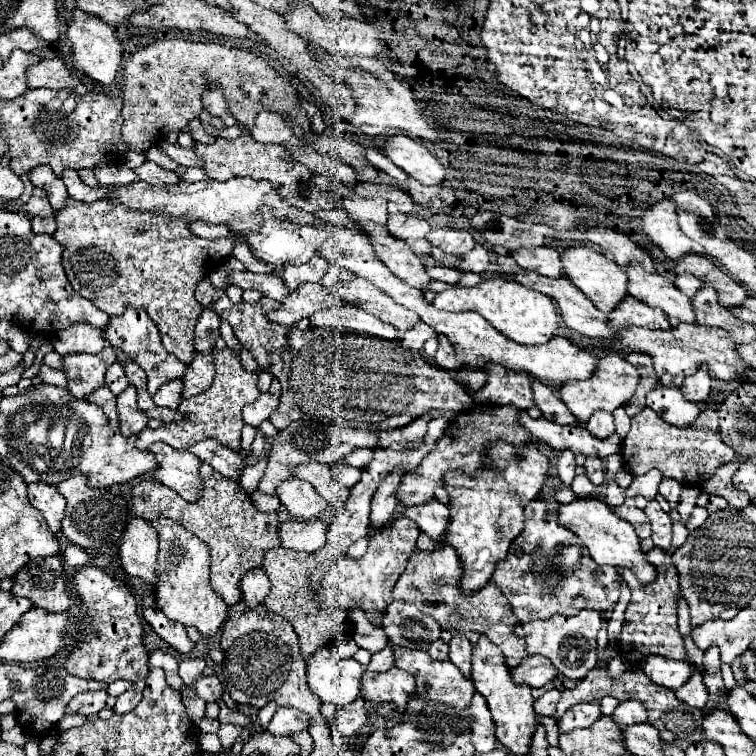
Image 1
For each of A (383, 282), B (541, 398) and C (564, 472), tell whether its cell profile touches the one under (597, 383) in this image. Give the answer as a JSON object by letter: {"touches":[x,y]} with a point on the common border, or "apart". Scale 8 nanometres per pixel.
{"A":{"touches":[583,379]},"B":{"touches":[570,411]},"C":"apart"}

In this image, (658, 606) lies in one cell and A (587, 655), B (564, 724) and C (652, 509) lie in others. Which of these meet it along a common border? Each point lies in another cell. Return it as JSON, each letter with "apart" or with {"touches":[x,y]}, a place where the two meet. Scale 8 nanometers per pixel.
{"A":"apart","B":"apart","C":{"touches":[662,549]}}

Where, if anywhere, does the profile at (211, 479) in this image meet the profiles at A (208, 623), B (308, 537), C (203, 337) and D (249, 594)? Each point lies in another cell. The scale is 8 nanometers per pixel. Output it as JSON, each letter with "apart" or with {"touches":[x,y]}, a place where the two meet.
{"A":{"touches":[208,552]},"B":{"touches":[278,535]},"C":"apart","D":{"touches":[241,578]}}

